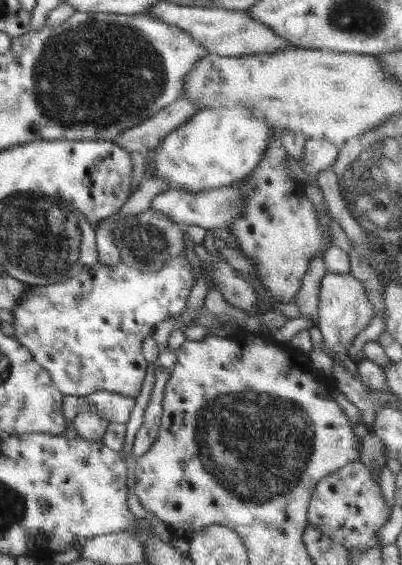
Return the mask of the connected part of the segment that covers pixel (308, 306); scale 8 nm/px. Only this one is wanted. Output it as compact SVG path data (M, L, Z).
M316 254L316 258L309 263L300 289L293 299L298 306L298 310L304 318L315 318L314 324L318 323L318 305L319 305L319 291L321 288L322 278L327 274L322 254Z

